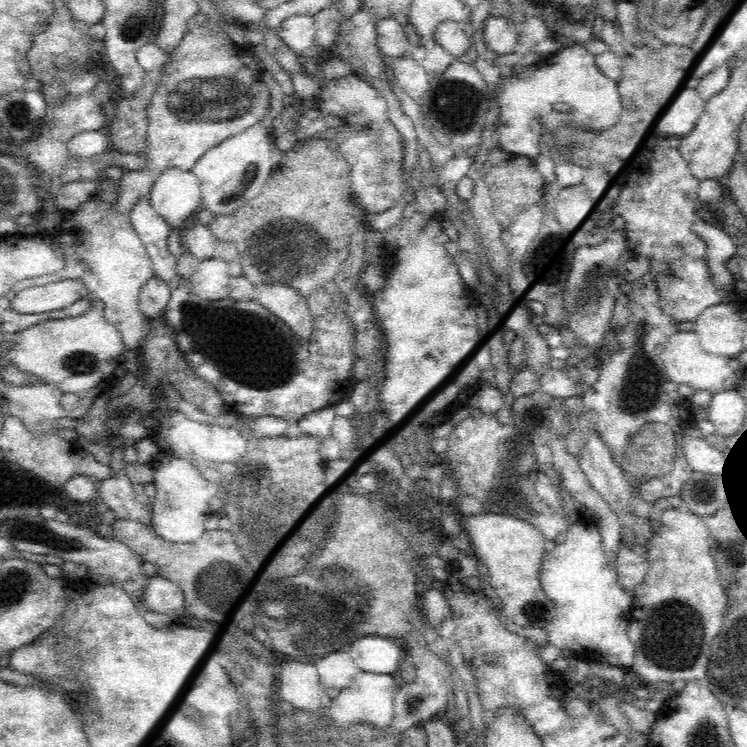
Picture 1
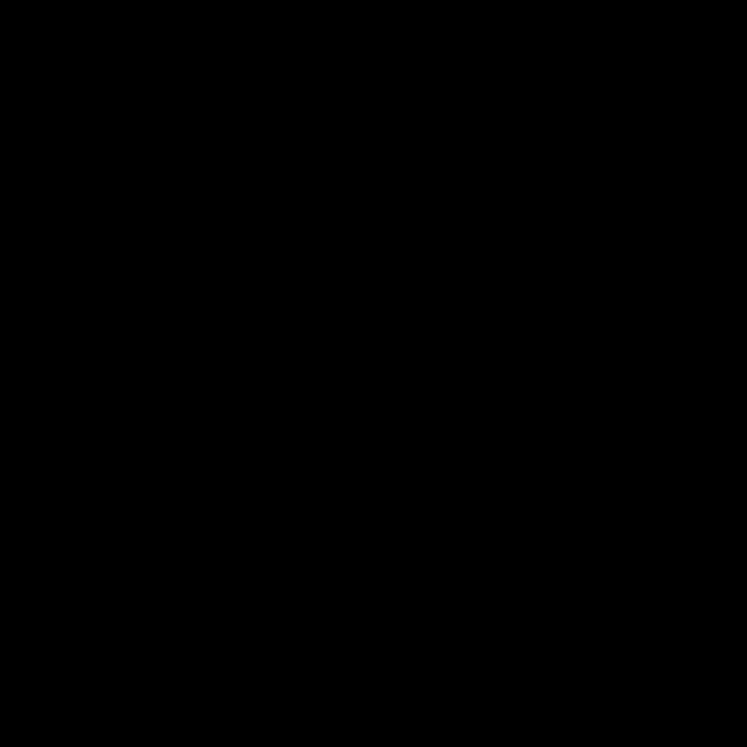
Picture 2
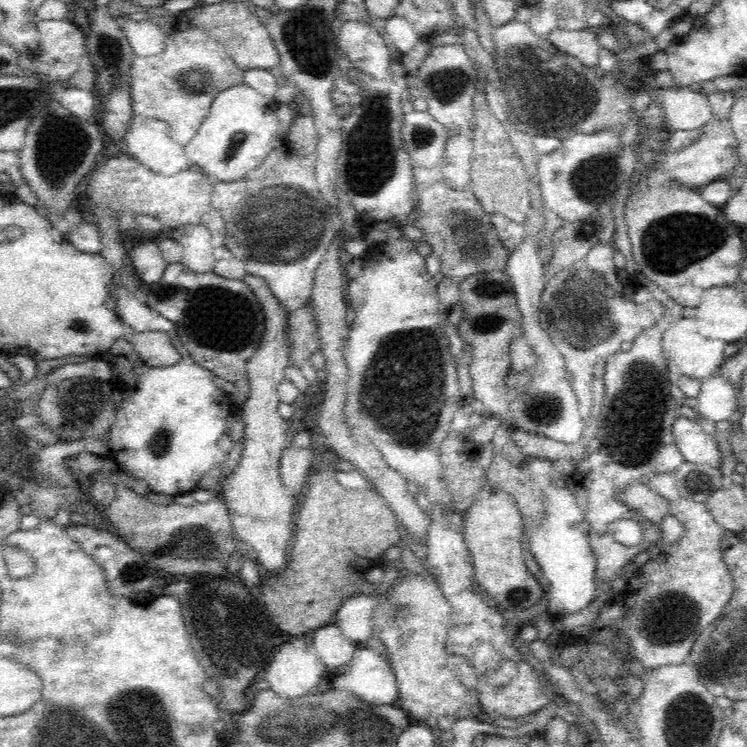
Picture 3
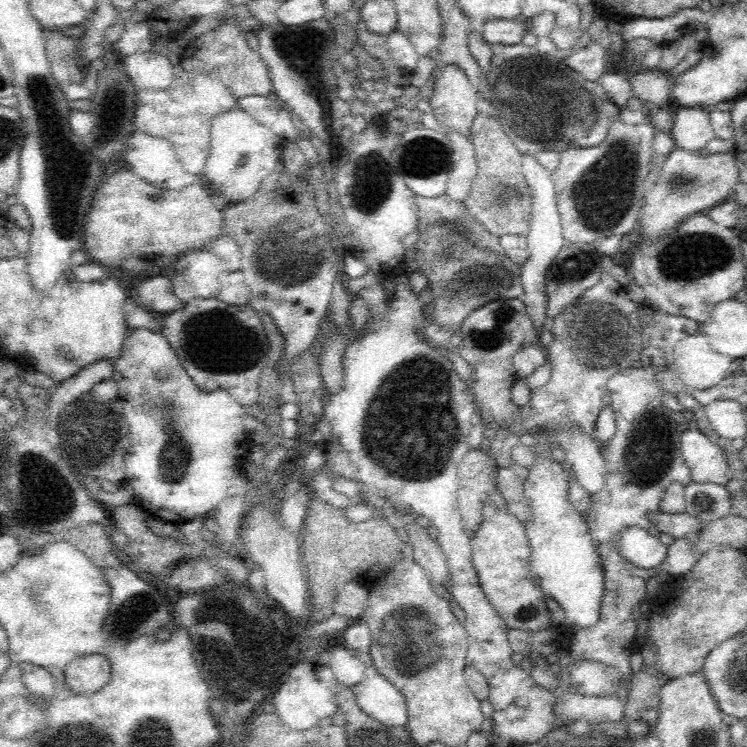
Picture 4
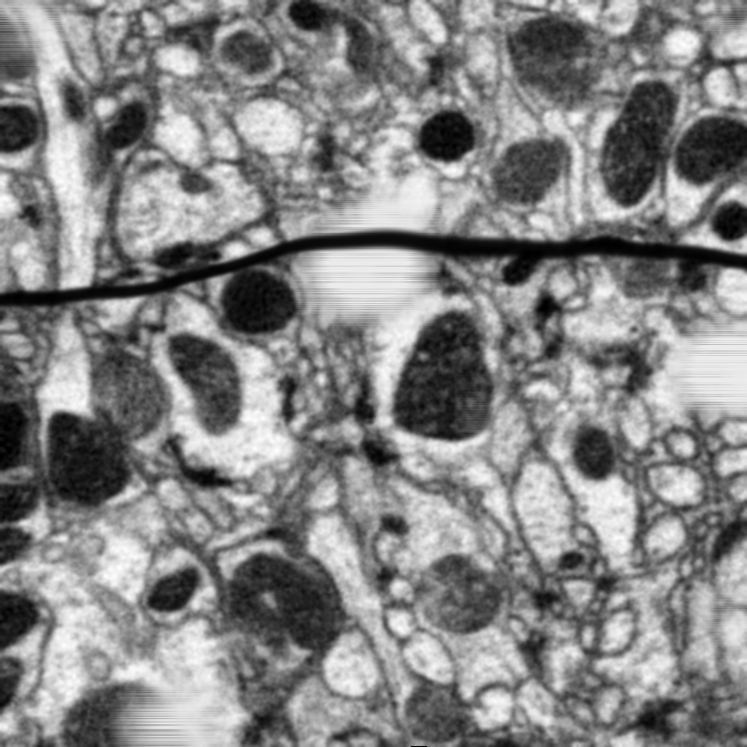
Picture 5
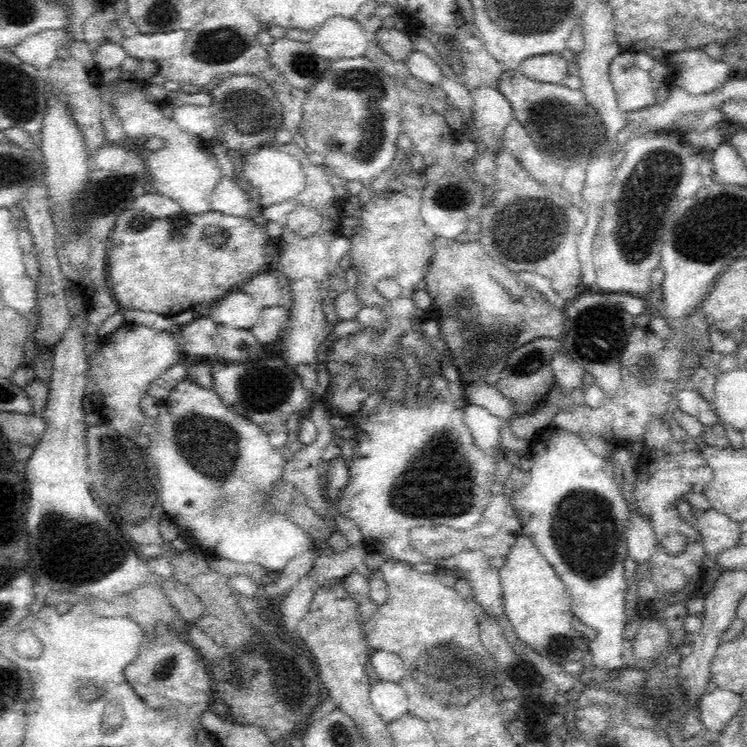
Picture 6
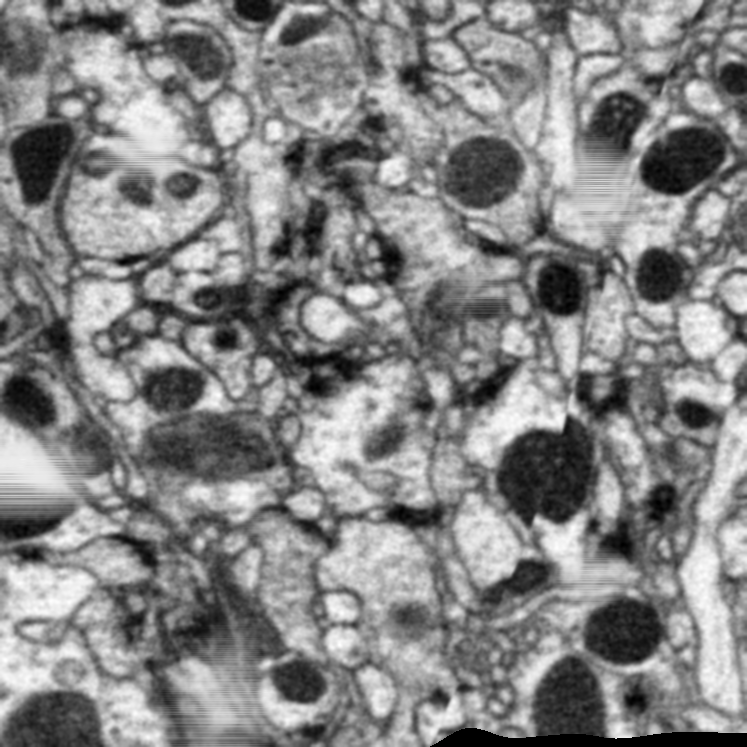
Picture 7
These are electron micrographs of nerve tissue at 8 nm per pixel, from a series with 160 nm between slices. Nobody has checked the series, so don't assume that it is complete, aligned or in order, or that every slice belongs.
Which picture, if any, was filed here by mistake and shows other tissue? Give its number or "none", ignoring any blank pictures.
none

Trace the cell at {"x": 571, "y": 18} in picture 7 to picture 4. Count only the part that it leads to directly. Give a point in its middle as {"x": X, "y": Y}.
{"x": 591, "y": 62}

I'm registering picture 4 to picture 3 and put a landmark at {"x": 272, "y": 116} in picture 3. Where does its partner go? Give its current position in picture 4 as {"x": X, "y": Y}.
{"x": 277, "y": 140}

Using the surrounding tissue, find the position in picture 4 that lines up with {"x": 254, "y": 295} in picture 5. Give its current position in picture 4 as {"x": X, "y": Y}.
{"x": 219, "y": 339}

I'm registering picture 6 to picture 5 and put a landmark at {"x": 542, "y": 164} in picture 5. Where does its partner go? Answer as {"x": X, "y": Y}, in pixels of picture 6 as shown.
{"x": 546, "y": 227}

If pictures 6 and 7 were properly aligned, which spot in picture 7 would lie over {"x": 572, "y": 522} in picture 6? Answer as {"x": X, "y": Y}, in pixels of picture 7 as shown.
{"x": 530, "y": 470}

